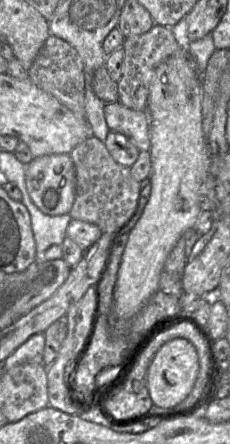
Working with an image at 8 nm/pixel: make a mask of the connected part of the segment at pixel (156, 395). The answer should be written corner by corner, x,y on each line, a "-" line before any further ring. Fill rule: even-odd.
184,338
168,341
157,352
147,371
146,383
153,404
174,408
182,403
192,391
198,371
198,354
193,344

